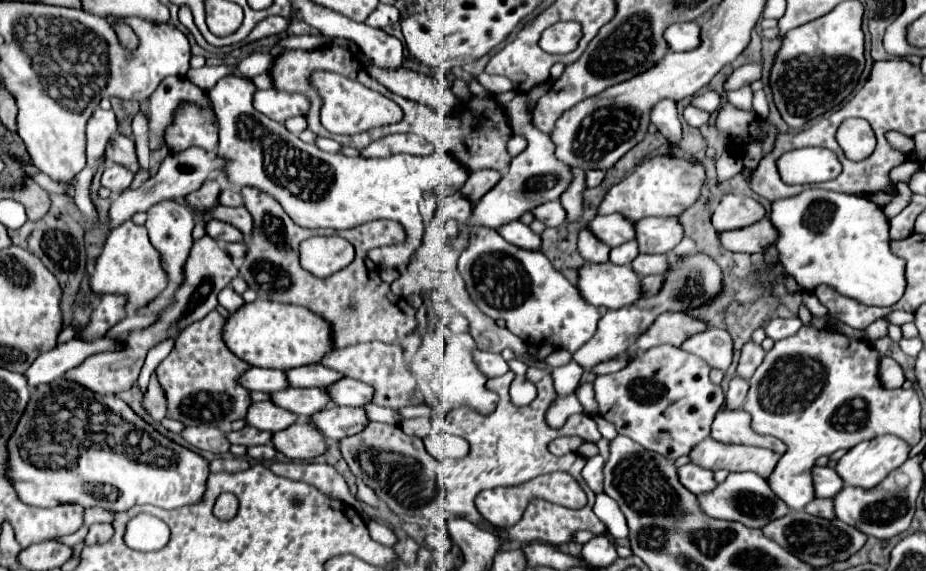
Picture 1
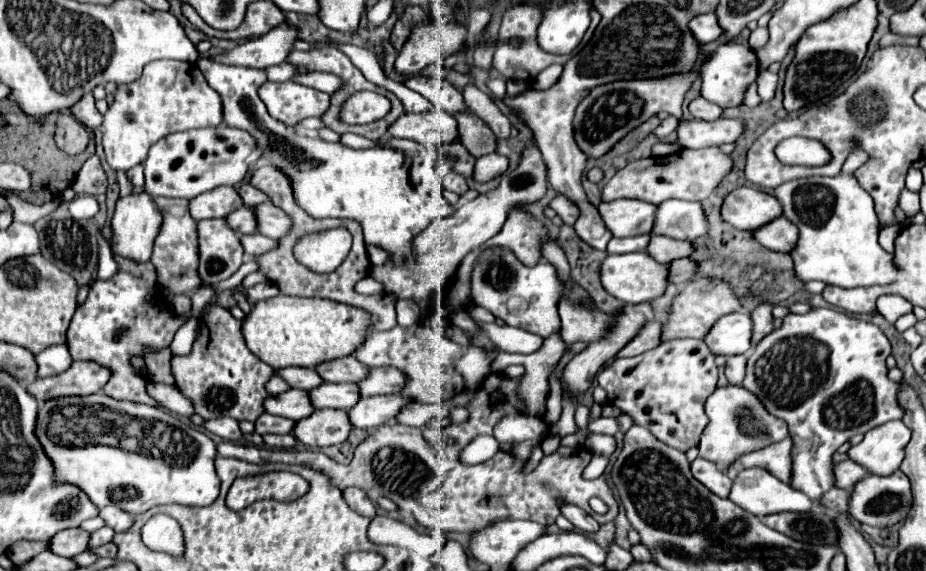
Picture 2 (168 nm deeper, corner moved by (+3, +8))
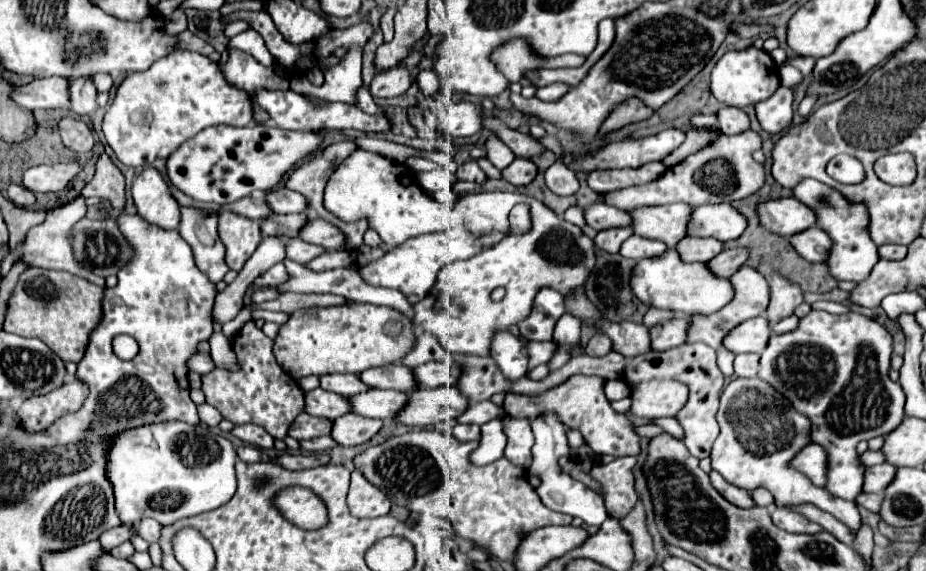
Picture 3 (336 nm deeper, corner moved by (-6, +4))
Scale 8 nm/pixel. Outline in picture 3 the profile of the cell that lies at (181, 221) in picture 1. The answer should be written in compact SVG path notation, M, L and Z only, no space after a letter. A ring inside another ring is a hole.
M181 208L181 238L191 244L197 268L217 284L229 272L223 260L223 244L217 236L217 212L213 208Z

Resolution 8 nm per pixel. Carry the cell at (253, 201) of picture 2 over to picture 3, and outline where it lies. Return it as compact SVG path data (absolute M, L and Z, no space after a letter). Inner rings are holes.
M287 188L267 192L265 200L269 200L269 208L273 208L275 214L293 214L293 212L307 210L305 198L293 190L287 190Z

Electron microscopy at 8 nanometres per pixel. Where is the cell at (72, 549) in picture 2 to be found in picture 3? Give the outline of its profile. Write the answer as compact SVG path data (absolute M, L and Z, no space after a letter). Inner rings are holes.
M119 526L119 528L111 528L109 532L103 532L97 540L99 540L101 548L103 548L105 552L109 552L111 548L115 548L115 546L119 546L121 542L129 540L129 536L131 536L131 532L129 532L127 528L123 528L123 526Z

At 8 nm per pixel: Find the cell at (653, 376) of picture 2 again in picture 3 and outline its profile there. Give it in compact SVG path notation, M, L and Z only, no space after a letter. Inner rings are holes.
M681 344L665 352L647 352L645 356L635 356L627 360L623 380L629 388L641 382L657 380L677 380L689 388L689 398L681 412L677 412L677 422L683 428L683 444L695 458L707 458L715 438L719 436L719 424L715 420L719 408L719 396L723 388L723 372L717 366L717 354L705 344Z

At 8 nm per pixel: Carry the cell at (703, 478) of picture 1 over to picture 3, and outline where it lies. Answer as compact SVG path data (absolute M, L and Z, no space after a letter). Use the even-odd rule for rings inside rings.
M709 472L709 478L711 478L711 484L715 486L715 490L725 498L725 500L729 500L731 504L735 504L735 506L739 506L739 508L749 508L749 506L753 506L753 500L751 500L751 496L749 496L749 492L747 490L743 490L743 488L737 488L737 486L733 486L733 484L729 484L719 472Z

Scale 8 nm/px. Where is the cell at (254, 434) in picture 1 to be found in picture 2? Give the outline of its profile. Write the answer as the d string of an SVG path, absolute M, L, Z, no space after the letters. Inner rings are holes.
M264 414L260 420L256 420L256 432L258 434L290 434L294 430L296 422L282 418L282 416L272 416Z

